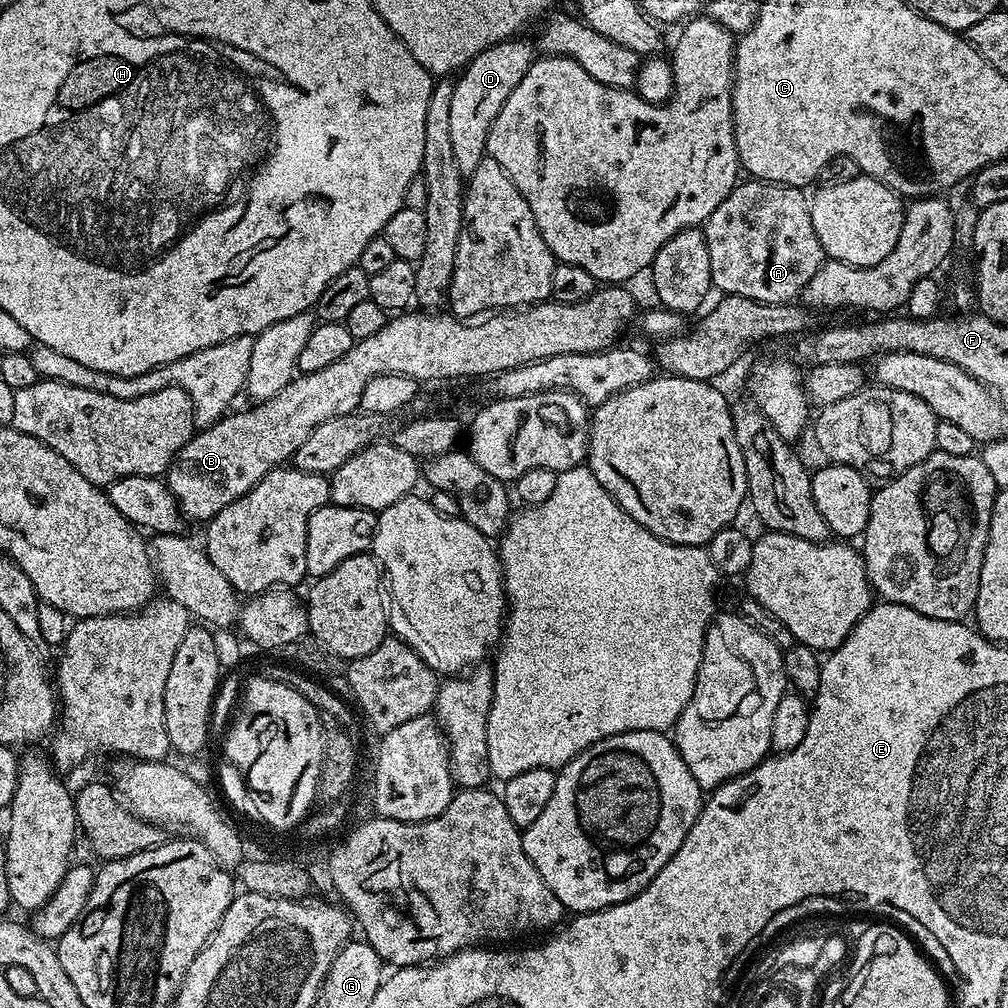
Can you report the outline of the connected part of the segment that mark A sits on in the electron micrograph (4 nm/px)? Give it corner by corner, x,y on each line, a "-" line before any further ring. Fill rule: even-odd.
748,178
722,198
718,210
704,221
702,231
706,248
710,250
712,287
724,296
741,296
767,304
787,304
803,293
804,287
818,274
825,262
822,242
814,234
814,222
809,197
801,189
787,188
784,184
770,184
766,180

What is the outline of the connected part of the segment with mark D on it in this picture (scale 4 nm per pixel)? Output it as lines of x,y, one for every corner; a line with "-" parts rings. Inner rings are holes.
521,38
499,40
486,50
476,54
469,64
455,77
450,98
450,143
454,149
454,158
458,161
461,172
471,174
474,166
482,162
488,151
488,135
498,110
510,98
514,86
522,82
522,74
534,59
534,44

